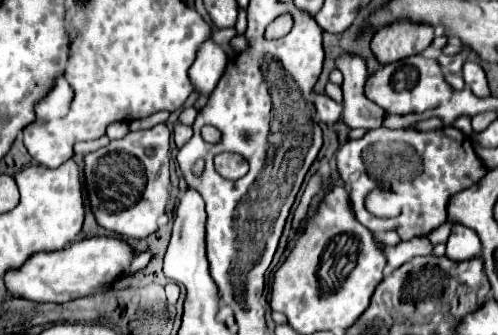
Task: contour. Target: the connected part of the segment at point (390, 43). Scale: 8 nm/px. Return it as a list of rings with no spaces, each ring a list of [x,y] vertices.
[[[398,19],[390,25],[380,27],[372,37],[372,53],[380,63],[390,63],[402,57],[410,57],[422,53],[434,33],[428,23],[414,23],[408,19]]]

